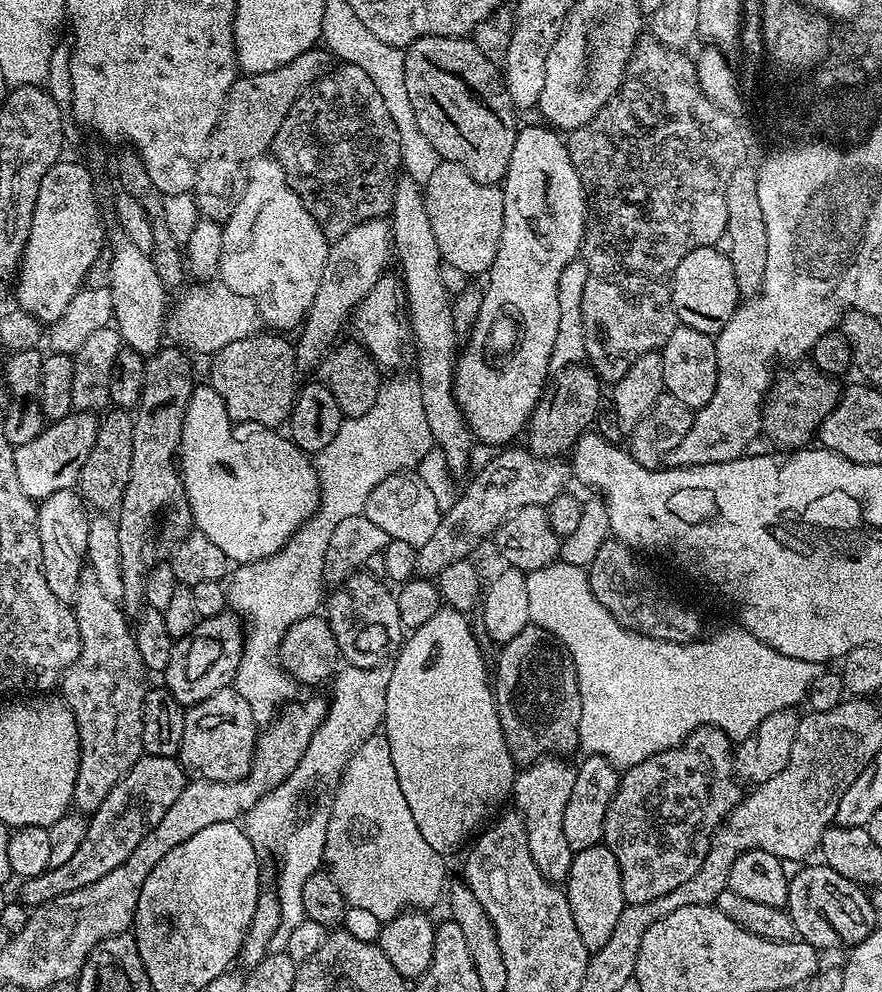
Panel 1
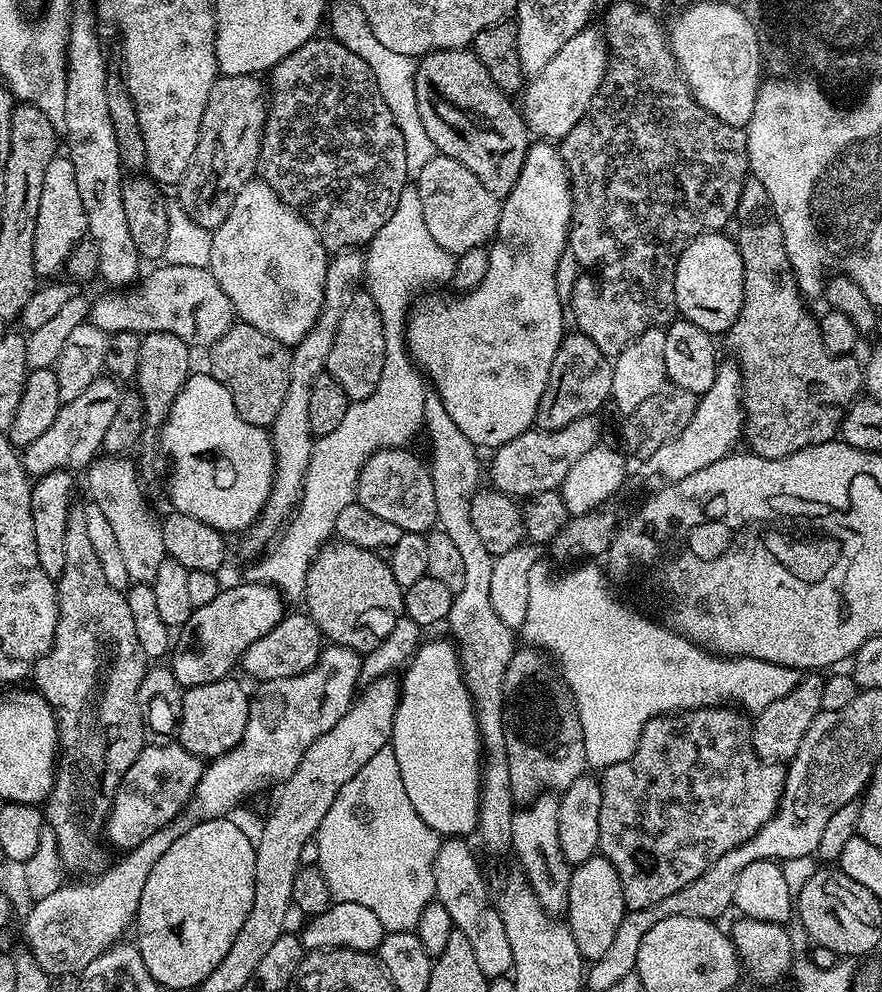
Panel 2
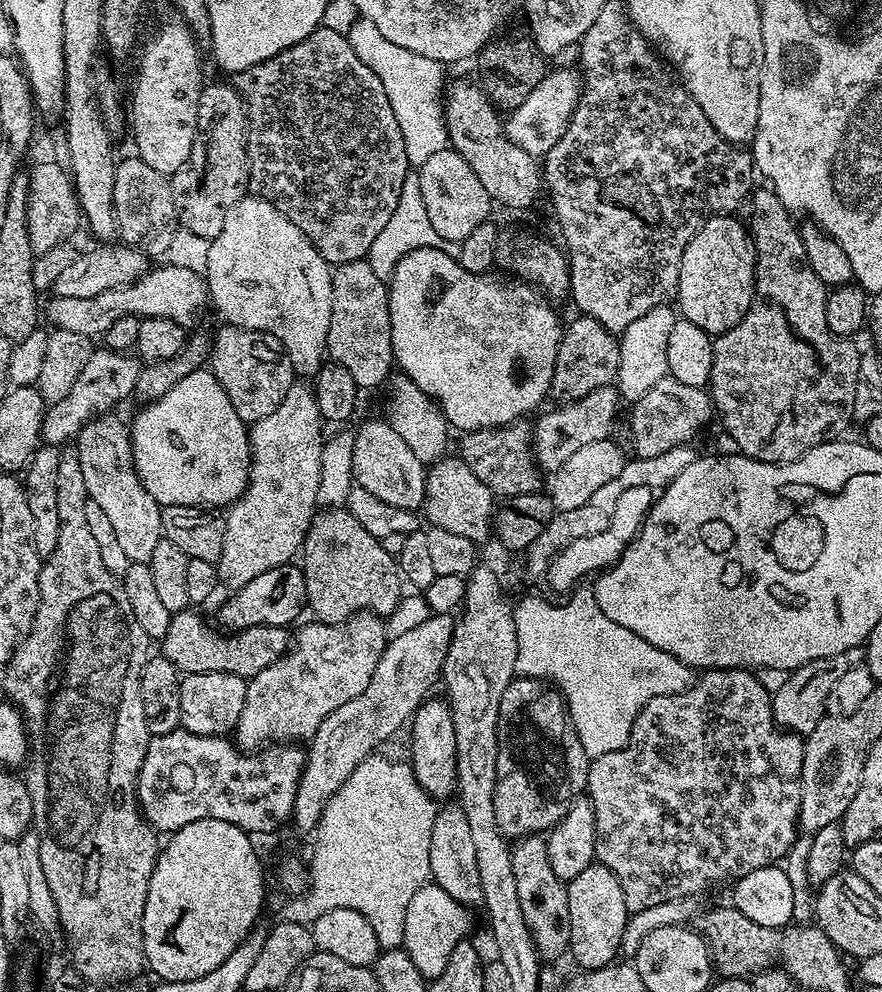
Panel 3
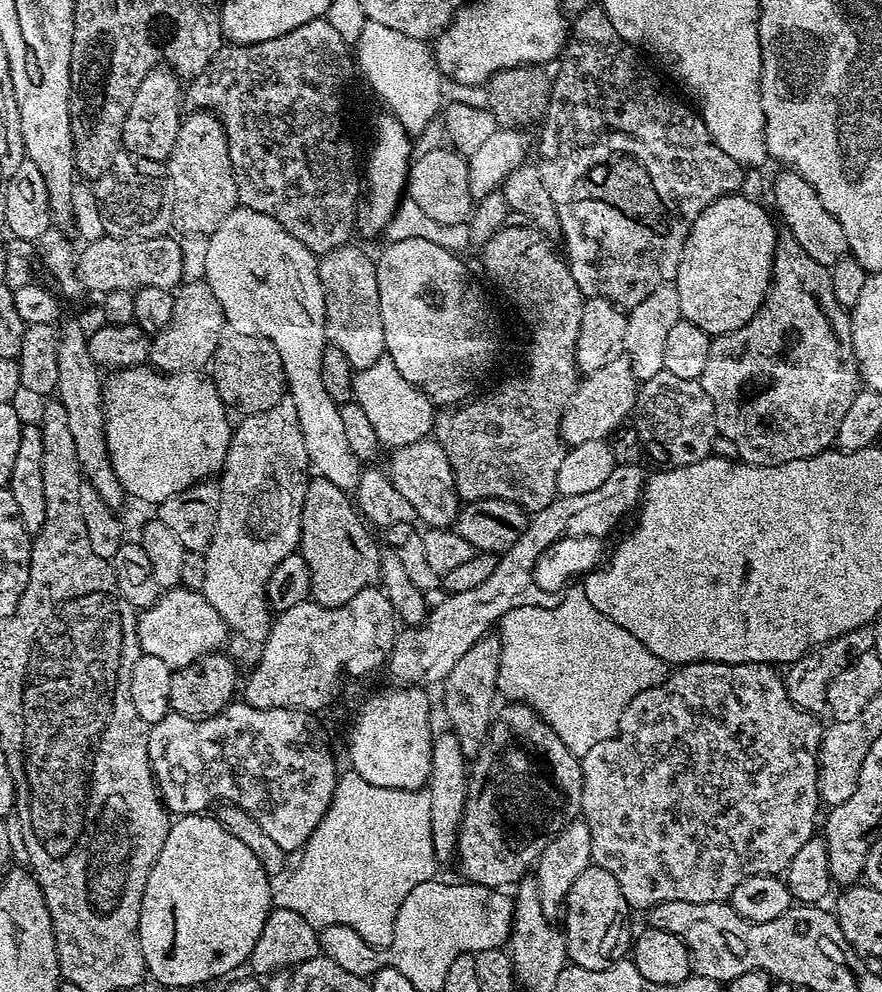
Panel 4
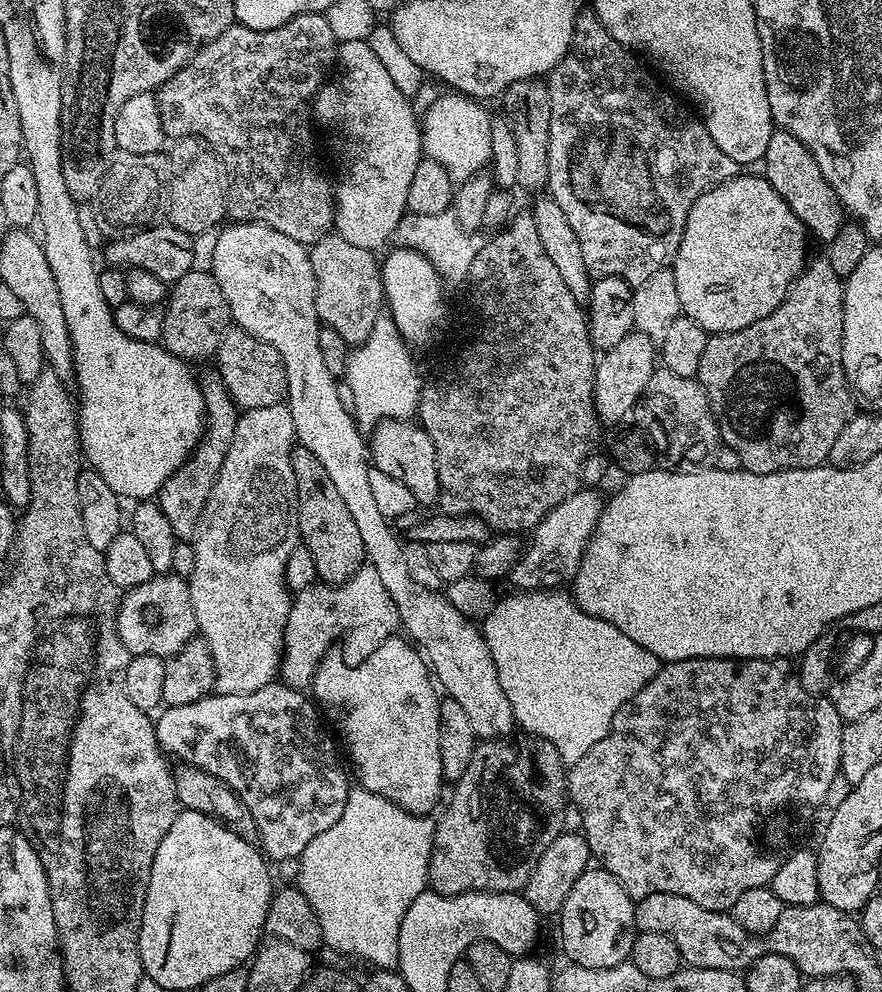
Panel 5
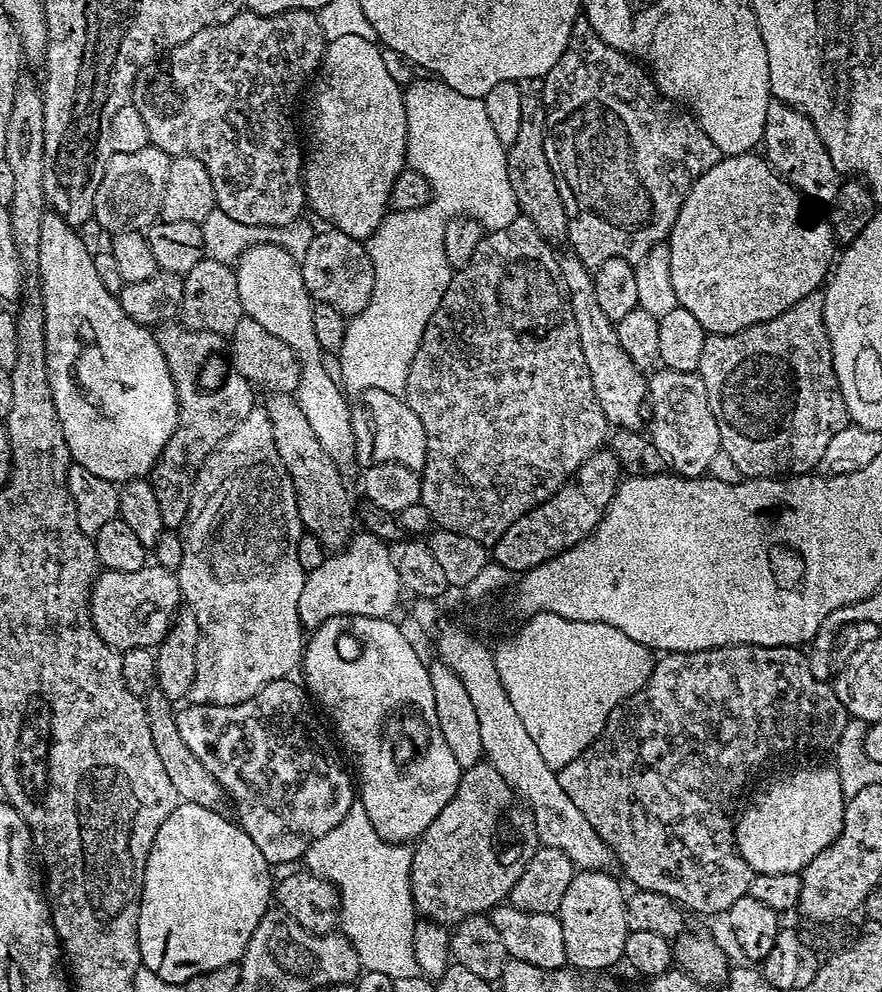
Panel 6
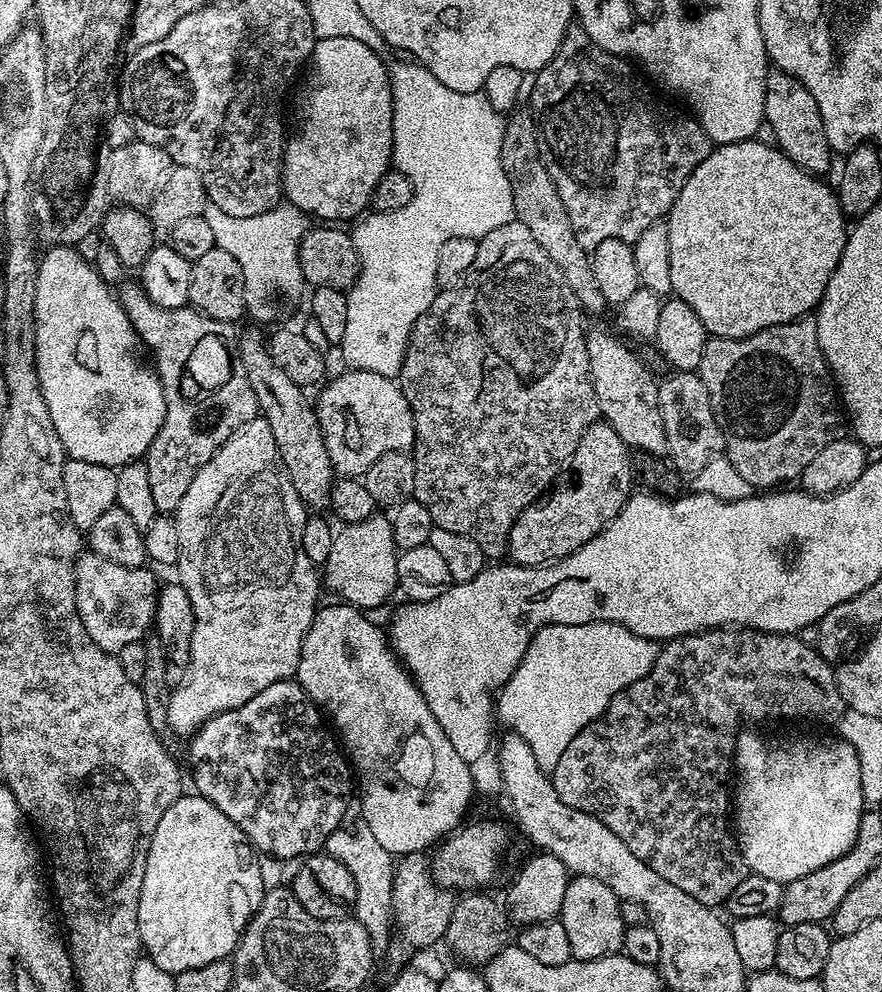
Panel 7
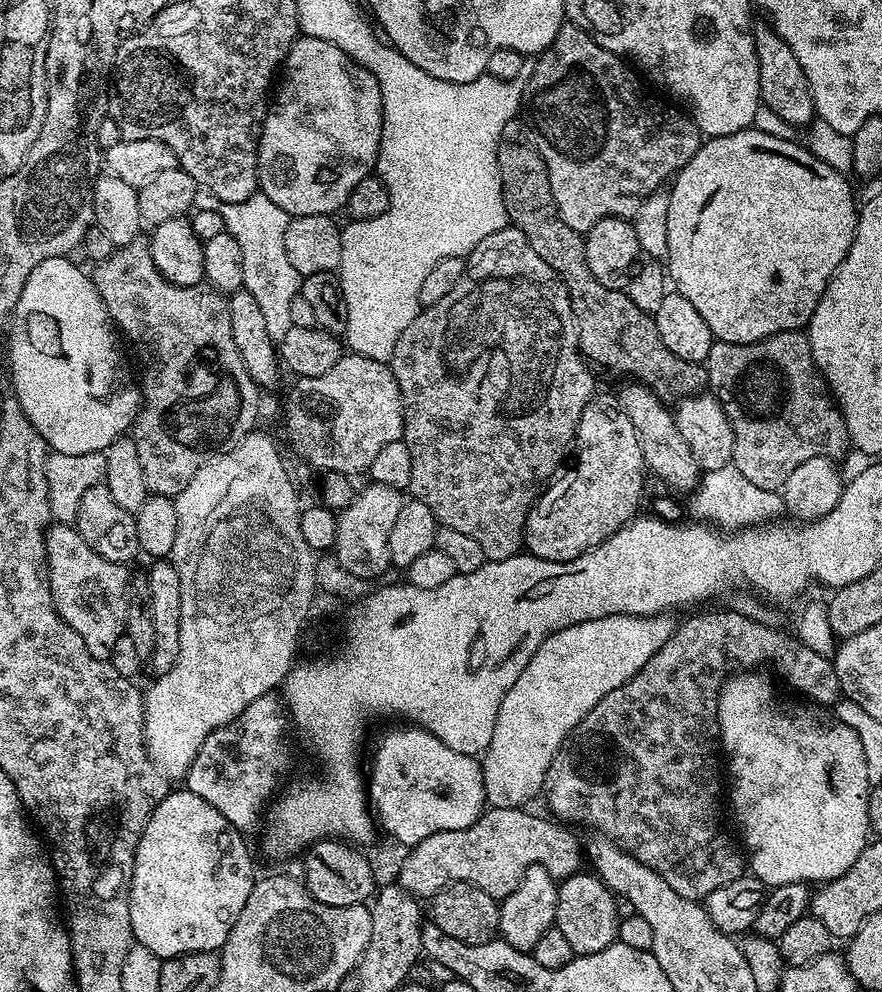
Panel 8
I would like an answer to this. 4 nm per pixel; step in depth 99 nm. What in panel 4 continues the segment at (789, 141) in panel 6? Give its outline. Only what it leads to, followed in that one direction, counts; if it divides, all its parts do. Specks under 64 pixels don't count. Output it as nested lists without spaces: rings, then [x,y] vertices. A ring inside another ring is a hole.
[[[791,170],[780,171],[784,172],[778,173],[776,181],[772,184],[772,200],[776,203],[775,211],[778,216],[780,211],[779,219],[782,224],[784,219],[783,227],[795,238],[798,246],[802,246],[802,250],[806,250],[806,254],[814,258],[814,262],[831,269],[832,265],[837,264],[843,256],[849,255],[842,222],[838,222],[838,218],[834,218],[830,210],[826,210],[826,206],[822,204],[822,198],[818,198],[814,186],[810,186],[806,178],[802,178],[797,172]]]

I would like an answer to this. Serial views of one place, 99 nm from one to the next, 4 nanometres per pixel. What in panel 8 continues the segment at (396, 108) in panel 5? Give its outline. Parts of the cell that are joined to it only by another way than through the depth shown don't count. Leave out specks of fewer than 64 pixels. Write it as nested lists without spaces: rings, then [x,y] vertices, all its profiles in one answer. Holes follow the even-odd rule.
[[[301,35],[292,44],[292,49],[288,51],[282,65],[282,79],[274,92],[274,99],[271,101],[268,117],[264,119],[264,129],[260,132],[259,146],[259,191],[274,206],[282,206],[282,210],[288,212],[289,217],[293,216],[332,216],[336,211],[343,209],[348,203],[350,194],[362,178],[373,175],[376,167],[376,159],[380,153],[380,139],[382,138],[382,122],[384,121],[384,111],[382,110],[382,90],[378,84],[378,78],[370,70],[366,70],[360,64],[356,64],[338,46],[330,46],[322,38]]]

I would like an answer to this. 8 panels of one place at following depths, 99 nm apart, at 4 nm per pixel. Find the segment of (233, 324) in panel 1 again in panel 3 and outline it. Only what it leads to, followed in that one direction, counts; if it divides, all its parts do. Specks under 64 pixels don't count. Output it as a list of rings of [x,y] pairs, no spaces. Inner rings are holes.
[[[165,263],[164,268],[153,267],[136,281],[120,288],[102,291],[92,298],[66,298],[53,295],[48,304],[48,320],[53,329],[70,330],[70,334],[82,334],[93,338],[103,337],[113,322],[123,316],[170,318],[181,328],[188,330],[200,316],[200,311],[210,304],[205,277],[183,266]]]

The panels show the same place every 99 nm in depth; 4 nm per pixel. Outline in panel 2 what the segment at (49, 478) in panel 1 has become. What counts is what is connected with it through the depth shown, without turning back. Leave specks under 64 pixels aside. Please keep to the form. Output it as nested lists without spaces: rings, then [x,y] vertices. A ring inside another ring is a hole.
[[[102,374],[94,382],[90,382],[90,386],[86,386],[86,390],[78,394],[78,398],[63,401],[58,410],[58,418],[50,422],[50,430],[46,430],[42,438],[34,438],[34,442],[23,449],[22,459],[29,477],[45,476],[54,470],[66,472],[77,470],[76,468],[87,469],[104,447],[103,439],[117,413],[121,395],[121,385]]]

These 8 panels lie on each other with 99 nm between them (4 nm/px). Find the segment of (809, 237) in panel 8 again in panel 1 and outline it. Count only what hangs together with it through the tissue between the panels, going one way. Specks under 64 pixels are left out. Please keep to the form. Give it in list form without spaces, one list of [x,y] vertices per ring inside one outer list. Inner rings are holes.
[[[716,246],[695,248],[678,262],[678,270],[672,275],[672,305],[677,321],[683,327],[709,334],[720,332],[722,326],[730,322],[741,300],[738,282],[734,282],[734,266],[727,251]]]

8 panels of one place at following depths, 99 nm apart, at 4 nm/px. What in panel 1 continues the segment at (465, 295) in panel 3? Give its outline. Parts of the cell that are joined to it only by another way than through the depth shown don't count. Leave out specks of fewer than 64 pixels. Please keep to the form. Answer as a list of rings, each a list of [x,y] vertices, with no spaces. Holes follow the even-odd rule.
[[[521,127],[516,133],[514,142],[514,154],[510,154],[510,166],[506,170],[502,181],[502,191],[504,194],[504,213],[502,214],[502,238],[498,242],[498,254],[494,258],[491,268],[486,273],[488,284],[483,285],[484,297],[482,298],[482,310],[478,310],[478,318],[474,326],[466,334],[468,345],[459,349],[455,361],[456,385],[454,395],[462,414],[466,418],[469,428],[472,429],[473,437],[484,444],[500,444],[496,446],[508,446],[513,443],[516,435],[523,433],[528,426],[528,420],[532,416],[532,411],[536,408],[536,403],[544,393],[544,385],[550,376],[551,351],[554,349],[554,338],[558,331],[559,304],[558,304],[558,278],[561,277],[562,270],[570,264],[572,260],[581,255],[584,242],[584,230],[586,227],[586,193],[584,183],[578,178],[578,170],[574,170],[574,162],[570,162],[568,145],[565,137],[559,131],[551,127],[544,128],[524,128]]]

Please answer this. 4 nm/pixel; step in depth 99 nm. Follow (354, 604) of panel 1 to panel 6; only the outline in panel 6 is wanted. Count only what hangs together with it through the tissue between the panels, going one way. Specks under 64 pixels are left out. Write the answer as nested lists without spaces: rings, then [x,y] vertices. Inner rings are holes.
[[[273,392],[267,397],[268,401],[263,401],[263,408],[268,412],[270,418],[270,426],[274,429],[274,446],[278,446],[278,455],[282,458],[282,466],[286,466],[286,474],[290,474],[290,478],[294,482],[294,494],[296,495],[296,505],[298,506],[298,514],[300,515],[300,523],[303,531],[309,536],[318,538],[318,542],[322,542],[325,550],[339,550],[348,545],[348,541],[352,539],[354,533],[358,528],[358,512],[354,507],[352,508],[352,500],[348,497],[348,488],[344,485],[344,476],[341,465],[334,462],[334,458],[330,458],[330,454],[326,454],[326,450],[322,450],[322,442],[318,442],[317,435],[314,434],[313,428],[310,426],[310,421],[306,419],[306,414],[302,414],[302,410],[298,406],[295,395],[286,392]]]

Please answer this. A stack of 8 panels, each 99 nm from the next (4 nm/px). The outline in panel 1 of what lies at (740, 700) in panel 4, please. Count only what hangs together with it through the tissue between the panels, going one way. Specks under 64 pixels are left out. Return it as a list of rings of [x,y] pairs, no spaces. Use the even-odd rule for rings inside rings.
[[[705,726],[695,728],[676,748],[667,748],[646,758],[646,762],[638,762],[638,766],[623,769],[620,786],[606,810],[602,843],[618,858],[625,905],[654,902],[654,898],[678,890],[682,882],[698,874],[712,837],[742,799],[742,784],[732,769],[733,759],[734,744],[728,735],[718,727]]]

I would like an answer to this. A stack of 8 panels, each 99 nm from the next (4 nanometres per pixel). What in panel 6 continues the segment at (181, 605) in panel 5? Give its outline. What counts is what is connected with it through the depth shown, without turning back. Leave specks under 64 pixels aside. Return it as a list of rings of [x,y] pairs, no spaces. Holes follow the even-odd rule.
[[[152,562],[136,572],[101,571],[92,587],[94,630],[111,648],[126,653],[131,648],[155,649],[166,638],[182,604],[180,583],[174,572]]]

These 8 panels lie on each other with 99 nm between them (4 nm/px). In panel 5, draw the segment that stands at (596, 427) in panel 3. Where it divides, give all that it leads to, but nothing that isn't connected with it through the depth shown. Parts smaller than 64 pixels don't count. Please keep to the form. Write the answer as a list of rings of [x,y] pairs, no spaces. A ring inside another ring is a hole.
[[[633,330],[618,342],[618,346],[607,349],[596,361],[596,385],[592,400],[596,403],[596,414],[605,425],[616,426],[624,415],[631,413],[640,396],[646,390],[646,382],[656,373],[658,367],[658,348],[646,334]]]

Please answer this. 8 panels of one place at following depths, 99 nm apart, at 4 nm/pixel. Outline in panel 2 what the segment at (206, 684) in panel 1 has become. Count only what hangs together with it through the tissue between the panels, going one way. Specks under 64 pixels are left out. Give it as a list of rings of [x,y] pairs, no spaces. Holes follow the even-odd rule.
[[[243,583],[233,588],[221,587],[218,598],[206,602],[201,608],[193,608],[192,616],[184,623],[170,652],[170,667],[181,688],[193,688],[231,677],[232,667],[235,669],[239,665],[244,652],[250,650],[262,634],[270,634],[270,630],[284,619],[286,601],[276,589],[269,584]]]

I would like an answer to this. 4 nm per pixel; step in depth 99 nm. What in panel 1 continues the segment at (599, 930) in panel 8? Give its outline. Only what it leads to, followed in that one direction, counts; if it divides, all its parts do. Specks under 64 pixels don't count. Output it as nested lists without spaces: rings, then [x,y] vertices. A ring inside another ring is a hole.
[[[604,843],[595,844],[573,855],[566,881],[566,895],[570,902],[570,914],[574,914],[574,926],[578,926],[578,934],[589,953],[606,946],[606,942],[610,942],[610,933],[614,931],[614,926],[626,905],[622,894],[622,874],[618,870],[618,858],[610,854]]]

